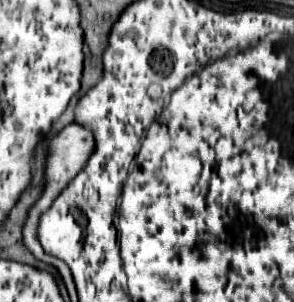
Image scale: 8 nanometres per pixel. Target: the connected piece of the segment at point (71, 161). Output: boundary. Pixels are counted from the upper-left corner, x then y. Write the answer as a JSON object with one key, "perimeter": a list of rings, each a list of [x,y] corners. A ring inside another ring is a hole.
{"perimeter":[[[71,123],[67,125],[53,141],[51,141],[51,155],[47,159],[47,173],[45,173],[45,191],[41,195],[41,199],[33,205],[33,209],[29,211],[25,229],[23,229],[23,243],[27,245],[27,249],[33,251],[33,255],[43,261],[49,263],[53,267],[57,267],[57,257],[45,253],[45,249],[41,249],[41,243],[37,241],[37,221],[41,217],[41,213],[45,213],[45,209],[49,209],[49,205],[53,205],[53,197],[57,197],[57,193],[61,193],[61,189],[65,185],[69,185],[69,181],[73,181],[73,177],[77,177],[77,173],[85,167],[85,161],[89,161],[89,153],[93,153],[93,133],[89,133],[89,129],[85,129],[83,125]]]}

